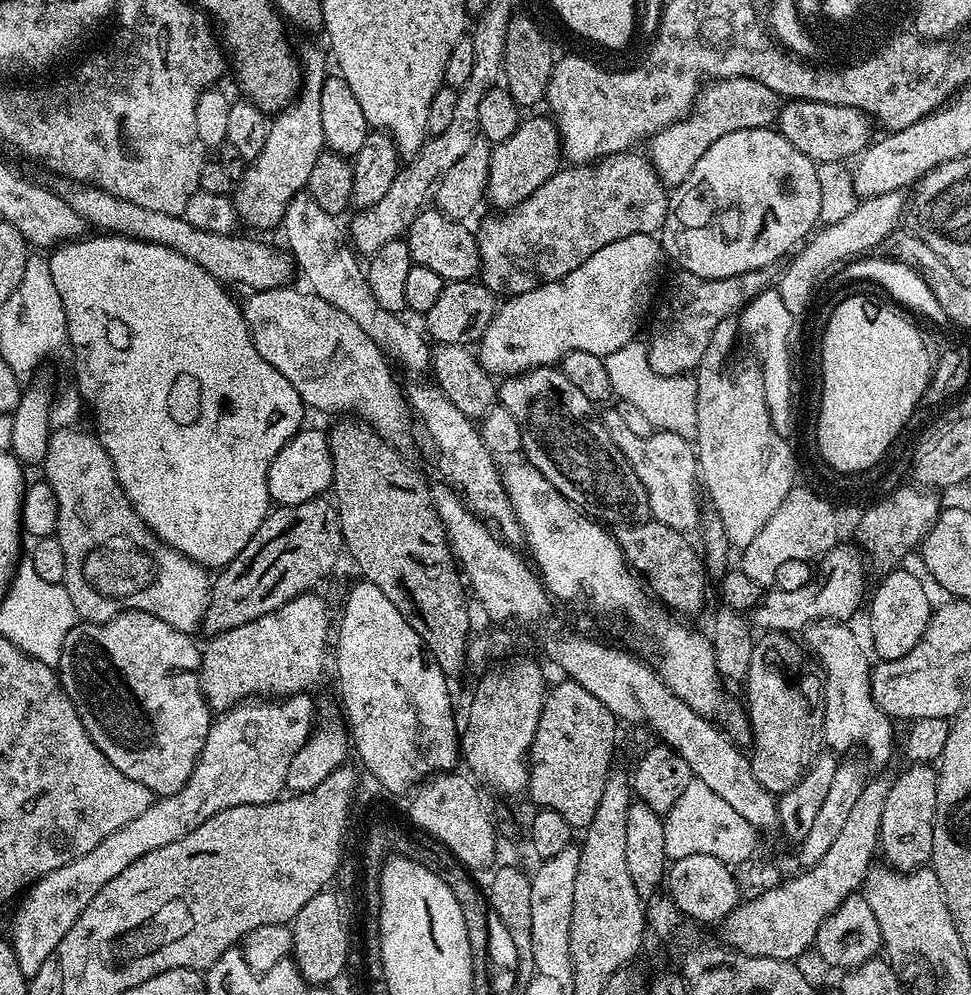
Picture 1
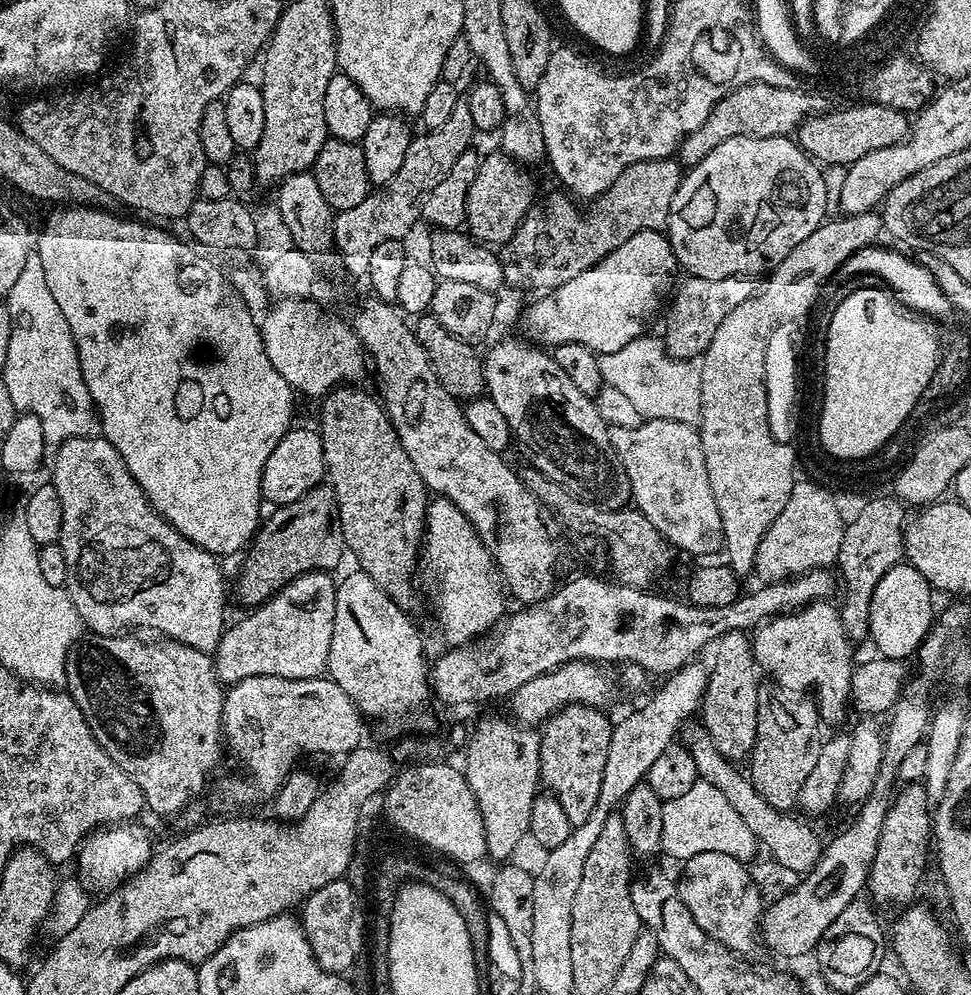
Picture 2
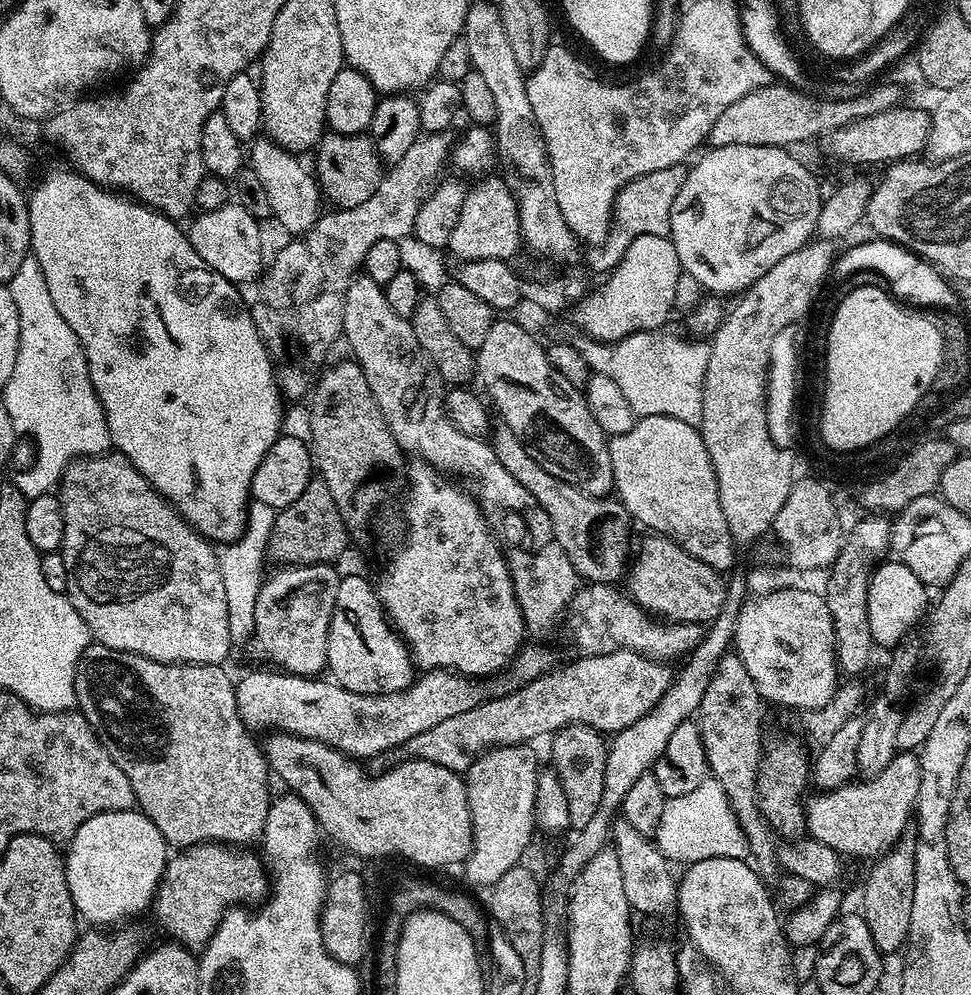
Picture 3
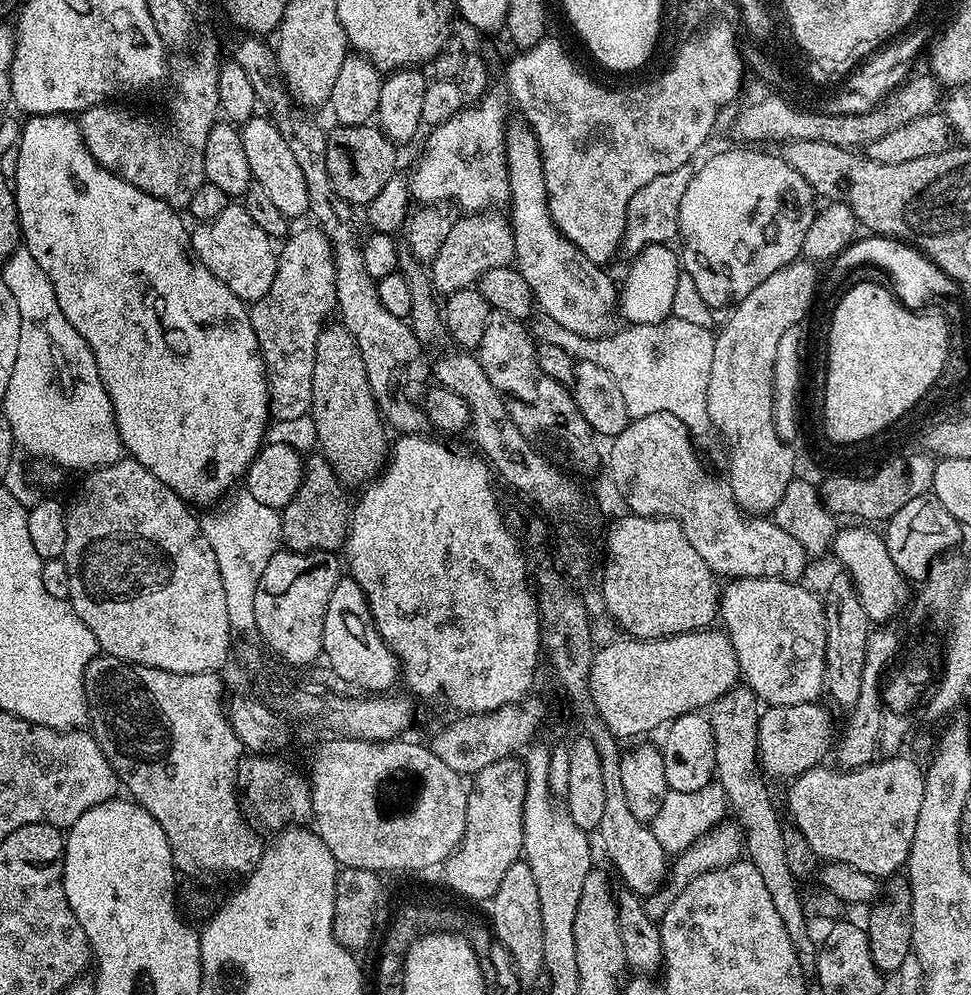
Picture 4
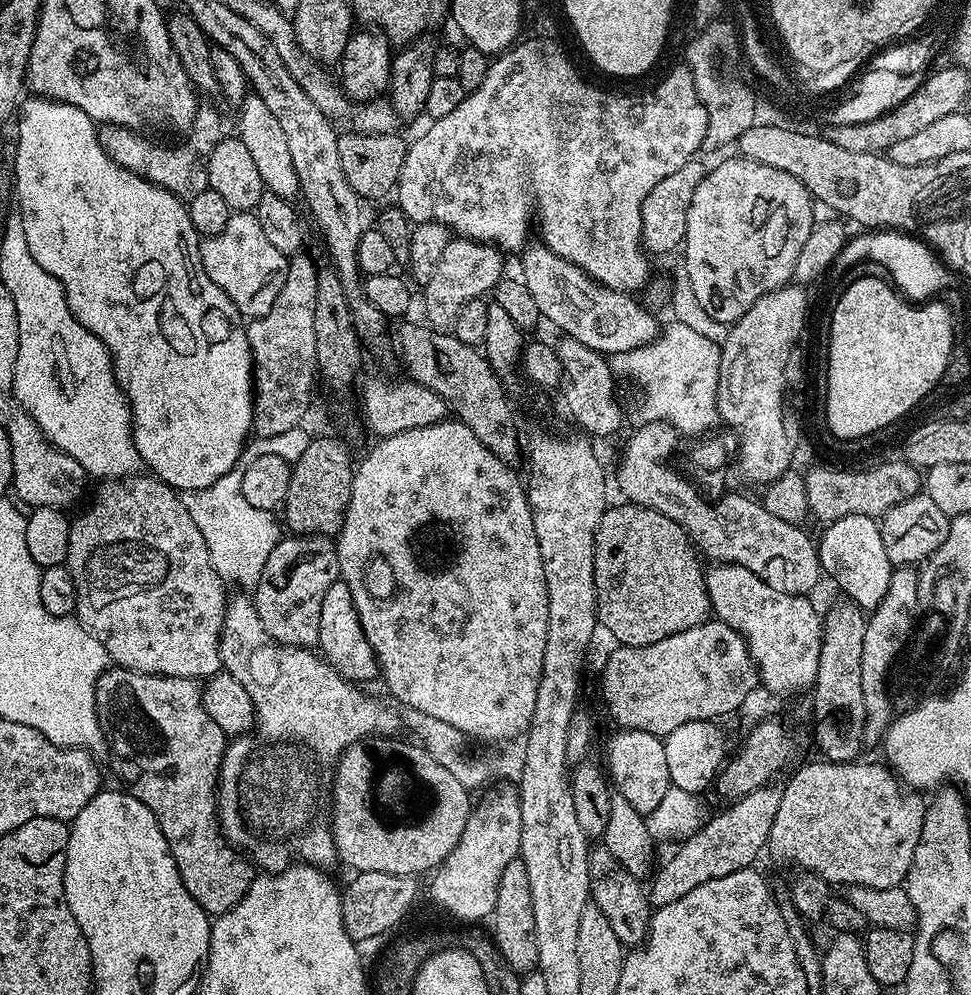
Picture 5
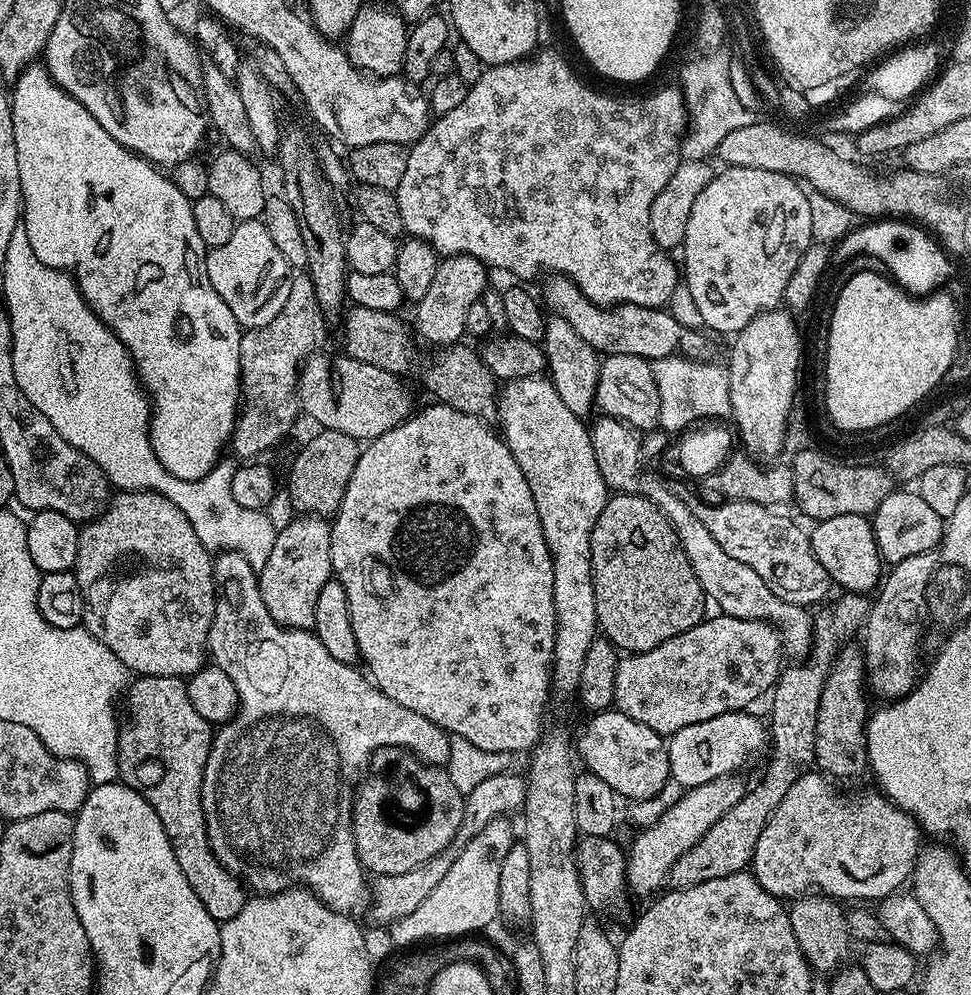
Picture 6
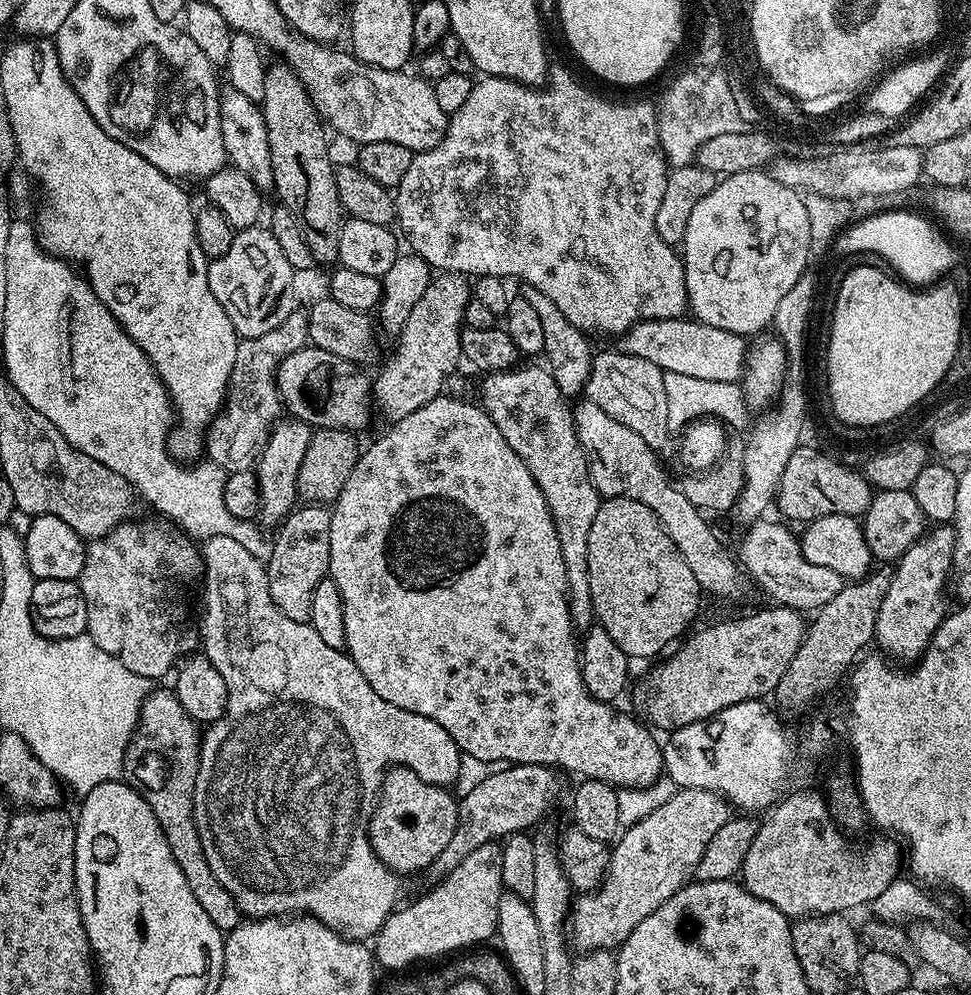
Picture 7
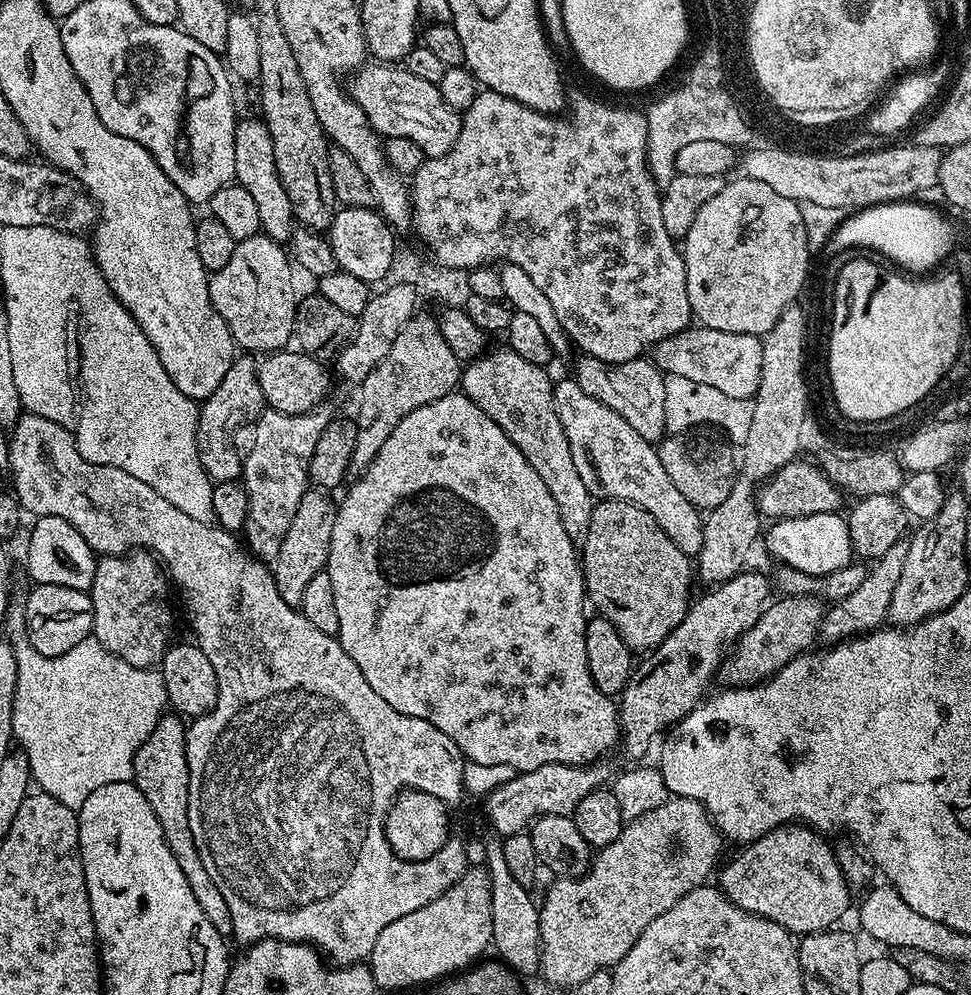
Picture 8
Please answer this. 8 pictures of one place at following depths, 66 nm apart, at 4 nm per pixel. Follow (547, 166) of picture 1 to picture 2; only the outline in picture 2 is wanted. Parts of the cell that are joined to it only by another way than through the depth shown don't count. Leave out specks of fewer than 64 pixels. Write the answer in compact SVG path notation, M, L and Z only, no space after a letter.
M500 150L481 159L468 195L466 228L473 240L489 246L503 246L516 233L516 227L533 207L532 195L536 192L532 176L527 170L527 167L521 166Z

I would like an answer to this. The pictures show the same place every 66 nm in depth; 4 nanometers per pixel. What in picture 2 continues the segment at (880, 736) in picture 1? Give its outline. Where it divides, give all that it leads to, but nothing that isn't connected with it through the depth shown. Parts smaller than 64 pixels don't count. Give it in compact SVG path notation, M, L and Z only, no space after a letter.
M816 600L796 612L776 616L755 629L751 642L757 669L769 668L772 672L780 672L780 684L784 688L791 684L800 688L816 687L814 703L820 709L821 717L827 723L828 720L832 724L843 722L852 694L854 644L844 629L840 609L835 603Z

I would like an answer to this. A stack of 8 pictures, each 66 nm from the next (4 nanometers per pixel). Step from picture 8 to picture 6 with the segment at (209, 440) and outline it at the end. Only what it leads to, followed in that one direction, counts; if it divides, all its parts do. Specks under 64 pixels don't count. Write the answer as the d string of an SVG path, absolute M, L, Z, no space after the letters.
M307 274L291 277L286 288L285 305L278 310L274 322L261 328L247 329L240 337L240 406L236 414L236 425L232 431L230 448L233 448L244 462L252 462L263 452L268 452L296 424L301 415L300 399L296 397L296 384L300 380L300 365L312 355L316 344L316 295L312 280Z

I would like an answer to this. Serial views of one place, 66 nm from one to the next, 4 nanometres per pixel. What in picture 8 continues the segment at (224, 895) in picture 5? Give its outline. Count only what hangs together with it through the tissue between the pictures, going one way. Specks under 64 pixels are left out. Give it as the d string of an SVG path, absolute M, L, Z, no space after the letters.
M165 714L160 717L158 726L142 742L138 754L134 758L132 780L146 794L146 802L150 802L150 810L158 814L158 822L162 822L162 834L166 838L166 846L170 846L170 854L178 861L182 874L186 874L186 882L190 890L194 890L194 898L198 898L198 906L202 906L202 914L210 918L214 930L221 934L232 931L230 909L226 907L226 898L218 890L218 885L206 874L206 865L198 854L198 846L194 846L194 838L190 834L190 774L186 766L186 724L179 715Z

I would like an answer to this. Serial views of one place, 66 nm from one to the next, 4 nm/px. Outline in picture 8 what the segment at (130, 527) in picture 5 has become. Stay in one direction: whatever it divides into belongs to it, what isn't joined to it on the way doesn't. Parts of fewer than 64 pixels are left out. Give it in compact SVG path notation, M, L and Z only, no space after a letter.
M129 550L122 556L100 556L96 561L94 580L90 589L92 597L92 636L103 648L110 650L110 654L122 658L122 662L130 662L130 666L152 668L159 665L161 658L164 657L164 651L170 647L174 640L174 637L172 637L172 604L168 601L168 588L170 589L170 580L166 575L165 569L162 567L160 561L147 550Z

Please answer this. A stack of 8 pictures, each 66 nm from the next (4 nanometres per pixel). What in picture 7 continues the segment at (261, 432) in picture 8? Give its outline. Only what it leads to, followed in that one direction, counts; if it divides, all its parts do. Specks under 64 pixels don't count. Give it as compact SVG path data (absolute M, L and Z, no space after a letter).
M284 418L273 428L266 446L262 450L260 459L254 465L256 481L260 487L260 515L261 525L273 524L279 526L284 523L289 512L297 507L298 497L298 469L302 466L302 458L306 454L306 446L310 446L313 429L301 420Z

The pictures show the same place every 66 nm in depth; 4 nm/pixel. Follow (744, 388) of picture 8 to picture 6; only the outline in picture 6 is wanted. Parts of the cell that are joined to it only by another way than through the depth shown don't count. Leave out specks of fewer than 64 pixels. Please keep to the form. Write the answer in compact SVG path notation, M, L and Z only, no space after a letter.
M549 275L544 284L542 304L551 315L566 318L575 332L598 354L604 356L617 356L630 354L641 356L649 362L666 359L667 356L679 354L682 357L704 358L707 357L708 340L703 336L703 331L695 332L684 324L679 324L674 317L664 308L643 308L633 304L618 304L612 307L601 306L590 302L574 286L572 280L565 276Z

